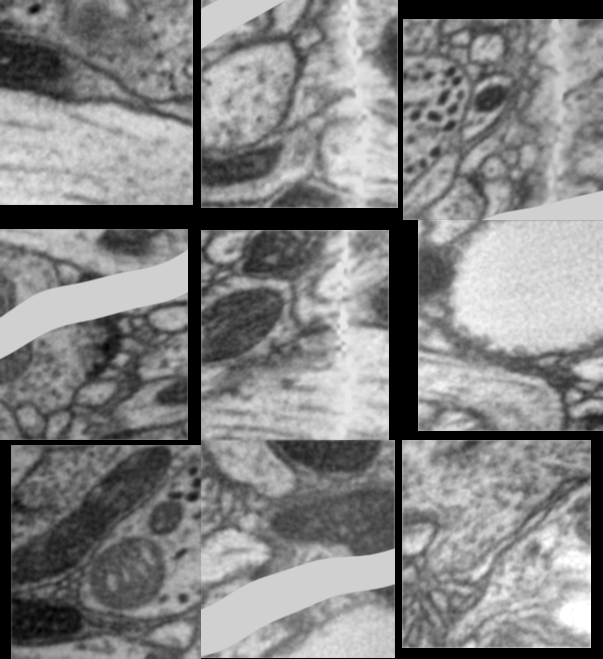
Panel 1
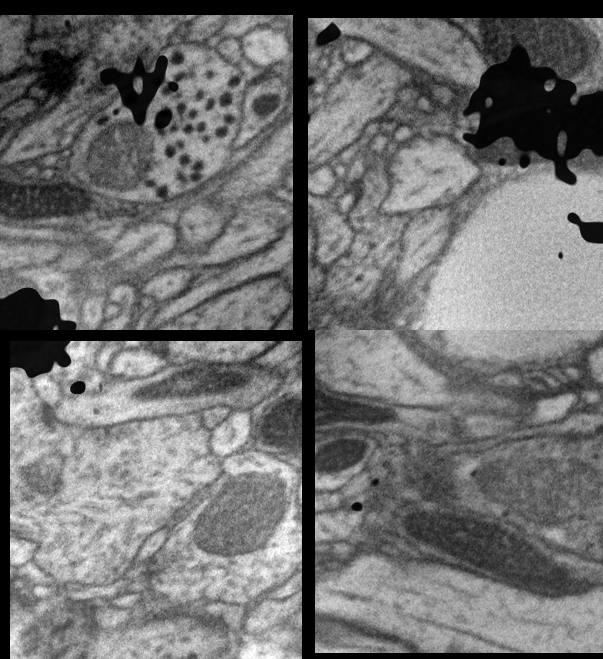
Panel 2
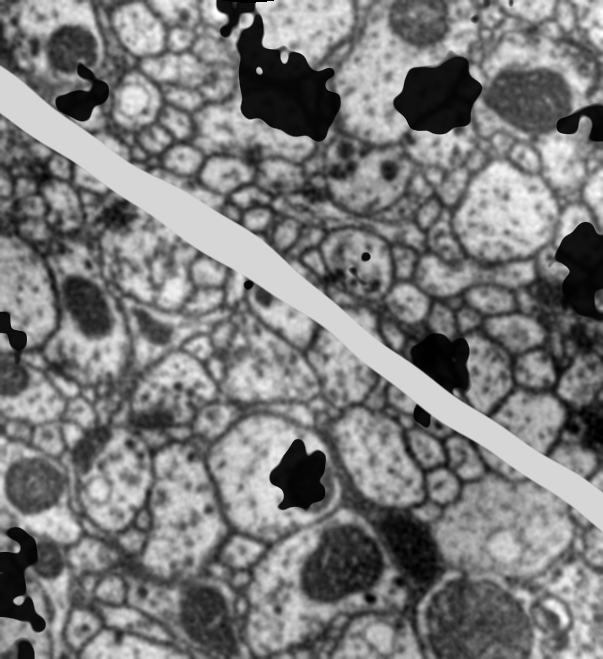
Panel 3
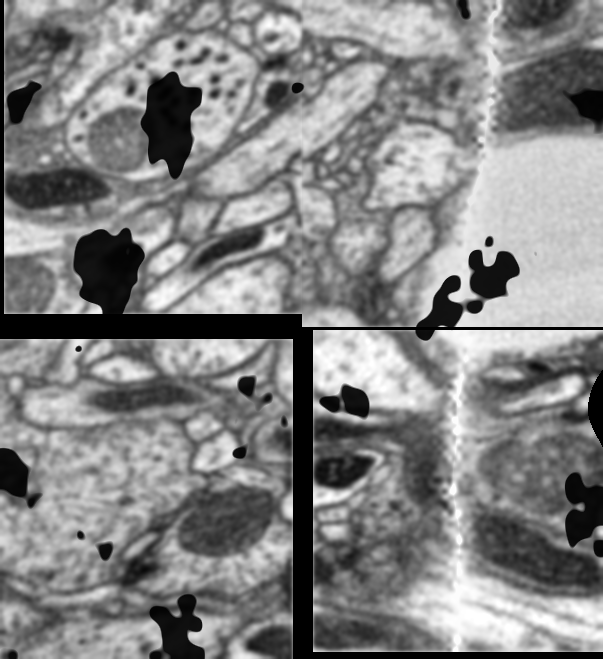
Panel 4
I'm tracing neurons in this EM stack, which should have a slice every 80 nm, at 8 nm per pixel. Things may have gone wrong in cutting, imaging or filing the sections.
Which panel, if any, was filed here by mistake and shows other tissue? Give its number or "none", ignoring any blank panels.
3

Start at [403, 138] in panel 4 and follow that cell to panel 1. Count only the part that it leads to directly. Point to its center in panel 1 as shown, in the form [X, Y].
[227, 552]

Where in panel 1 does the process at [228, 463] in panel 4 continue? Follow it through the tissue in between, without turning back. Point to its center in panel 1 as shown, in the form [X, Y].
[227, 249]

